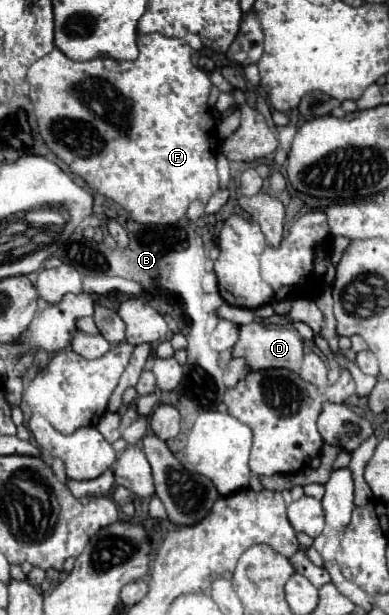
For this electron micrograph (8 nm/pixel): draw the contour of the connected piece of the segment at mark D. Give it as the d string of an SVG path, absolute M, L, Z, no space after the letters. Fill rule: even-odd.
M247 323L239 327L239 339L233 345L231 351L233 357L243 357L249 365L251 371L261 371L261 369L289 369L289 371L299 371L301 361L303 361L303 341L299 333L291 327L263 327L257 323Z

